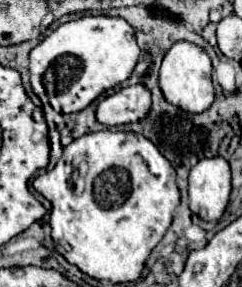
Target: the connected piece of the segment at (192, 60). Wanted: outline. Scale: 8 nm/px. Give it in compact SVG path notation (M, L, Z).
M176 41L164 55L164 61L160 67L160 89L168 103L188 113L202 113L214 103L214 85L210 75L212 75L212 61L208 53L194 43Z

